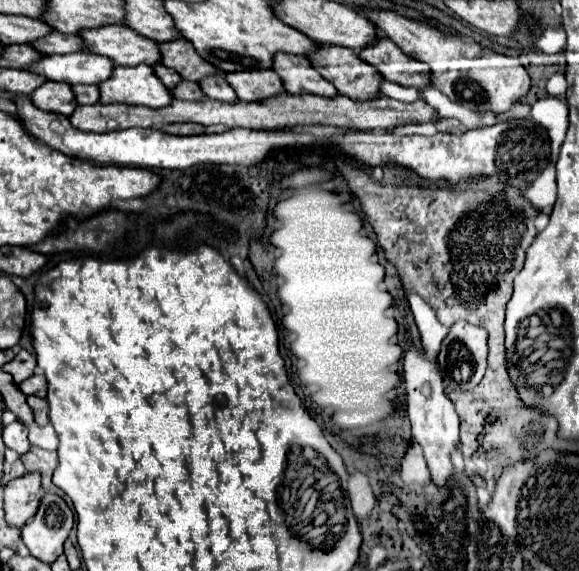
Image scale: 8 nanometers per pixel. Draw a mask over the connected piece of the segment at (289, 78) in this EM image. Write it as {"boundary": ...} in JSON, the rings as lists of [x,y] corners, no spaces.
{"boundary":[[[278,52],[272,60],[272,70],[280,76],[284,90],[288,94],[320,94],[320,96],[336,96],[336,88],[322,78],[316,68],[312,68],[310,60],[306,56],[298,54],[284,54]]]}

